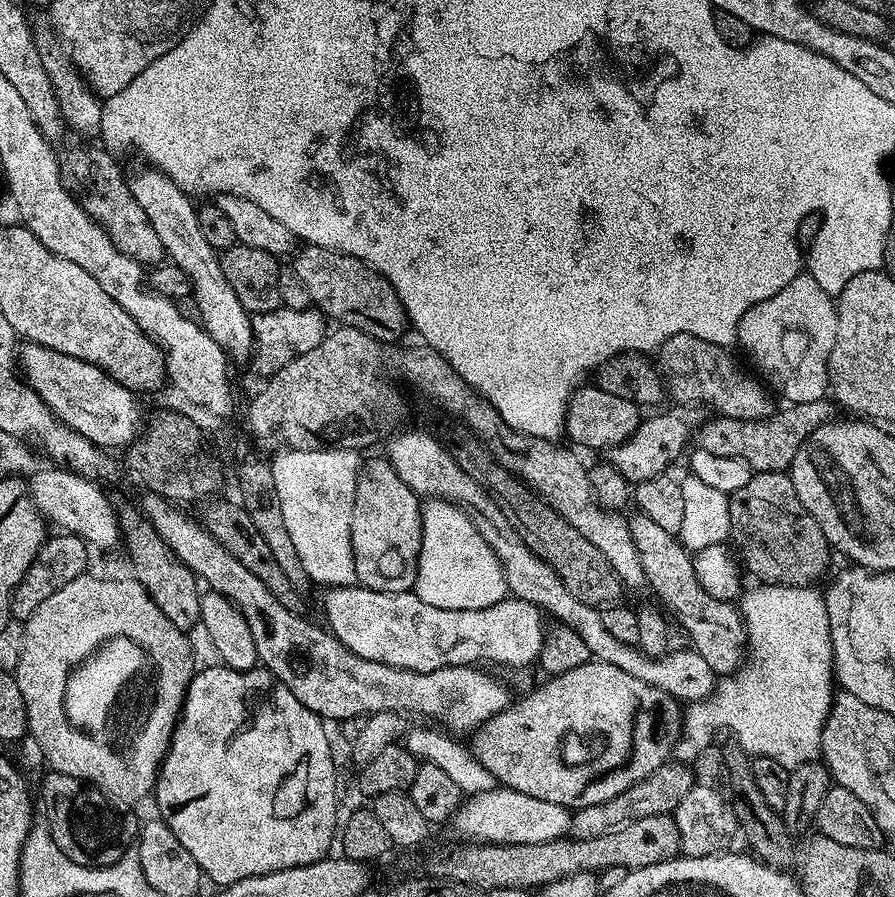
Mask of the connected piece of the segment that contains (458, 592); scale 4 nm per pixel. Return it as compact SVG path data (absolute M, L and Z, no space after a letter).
M439 498L429 499L423 505L422 515L424 517L424 537L420 547L420 562L416 565L416 586L414 589L416 595L422 598L422 602L430 602L430 606L442 606L442 610L482 610L494 606L499 600L505 599L504 568L500 564L500 559L494 554L492 547L486 542L486 538L482 538L482 534L478 534L478 530L470 522L468 515L456 504Z

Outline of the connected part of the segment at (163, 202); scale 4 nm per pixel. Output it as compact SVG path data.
M144 166L141 172L128 176L130 194L142 210L146 210L146 218L150 226L154 226L154 234L158 234L161 249L167 259L176 264L192 280L192 296L200 307L199 323L205 332L222 346L222 350L233 361L247 361L254 351L252 339L252 316L238 302L238 294L230 290L230 282L226 282L226 274L222 274L222 266L217 249L206 242L202 228L198 226L198 208L193 197L181 190L166 174L162 174L151 166Z

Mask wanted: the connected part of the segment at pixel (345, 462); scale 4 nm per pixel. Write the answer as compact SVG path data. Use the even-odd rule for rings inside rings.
M352 446L284 450L279 453L281 456L277 460L271 461L282 518L286 518L286 530L290 530L294 546L298 546L298 558L302 558L313 585L343 588L357 583L353 542L350 538L356 481L362 471L362 459L356 450Z

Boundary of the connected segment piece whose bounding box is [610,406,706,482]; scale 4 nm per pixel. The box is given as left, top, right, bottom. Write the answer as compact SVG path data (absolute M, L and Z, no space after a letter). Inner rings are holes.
M672 406L661 416L641 419L638 430L624 444L617 444L611 449L610 462L624 475L629 482L649 480L655 476L663 476L668 467L680 456L680 451L693 439L694 433L704 423L705 413L696 406Z

